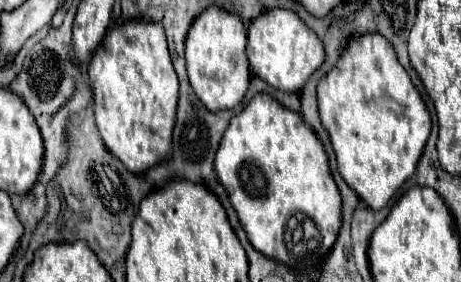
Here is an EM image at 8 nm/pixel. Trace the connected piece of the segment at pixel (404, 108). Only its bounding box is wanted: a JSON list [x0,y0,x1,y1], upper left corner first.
[317,32,431,210]

